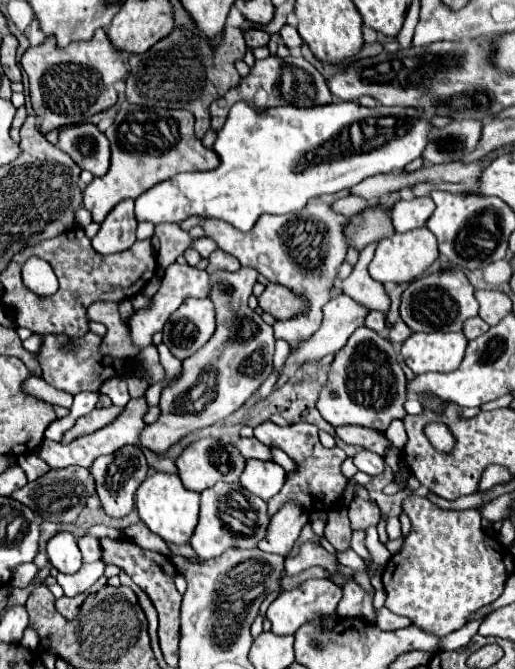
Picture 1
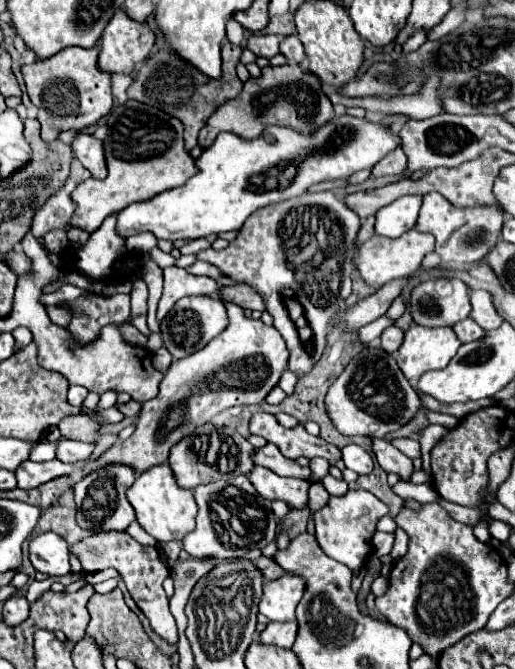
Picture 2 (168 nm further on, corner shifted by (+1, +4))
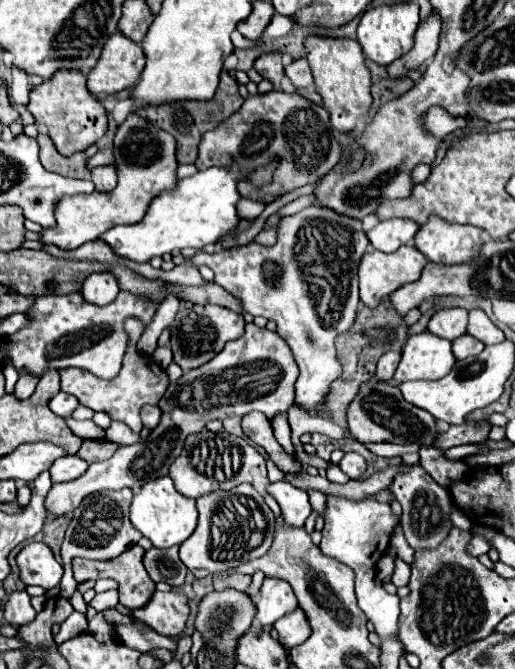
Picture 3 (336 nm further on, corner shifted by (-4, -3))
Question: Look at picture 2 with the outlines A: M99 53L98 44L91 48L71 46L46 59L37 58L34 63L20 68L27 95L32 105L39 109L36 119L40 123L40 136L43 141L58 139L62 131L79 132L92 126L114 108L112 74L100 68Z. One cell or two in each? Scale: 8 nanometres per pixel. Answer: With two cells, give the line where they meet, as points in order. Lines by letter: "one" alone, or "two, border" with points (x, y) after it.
A: one

